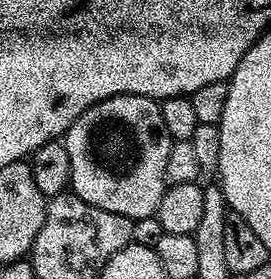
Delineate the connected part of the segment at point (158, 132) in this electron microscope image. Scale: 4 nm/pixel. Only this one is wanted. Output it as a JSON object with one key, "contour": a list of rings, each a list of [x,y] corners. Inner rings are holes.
{"contour":[[[122,93],[90,105],[72,125],[67,128],[65,144],[71,164],[70,188],[75,196],[85,199],[93,207],[113,211],[117,215],[154,217],[159,212],[163,190],[168,183],[165,179],[165,162],[169,159],[172,140],[165,131],[165,119],[161,119],[159,101],[153,97],[142,97],[132,93]]]}

